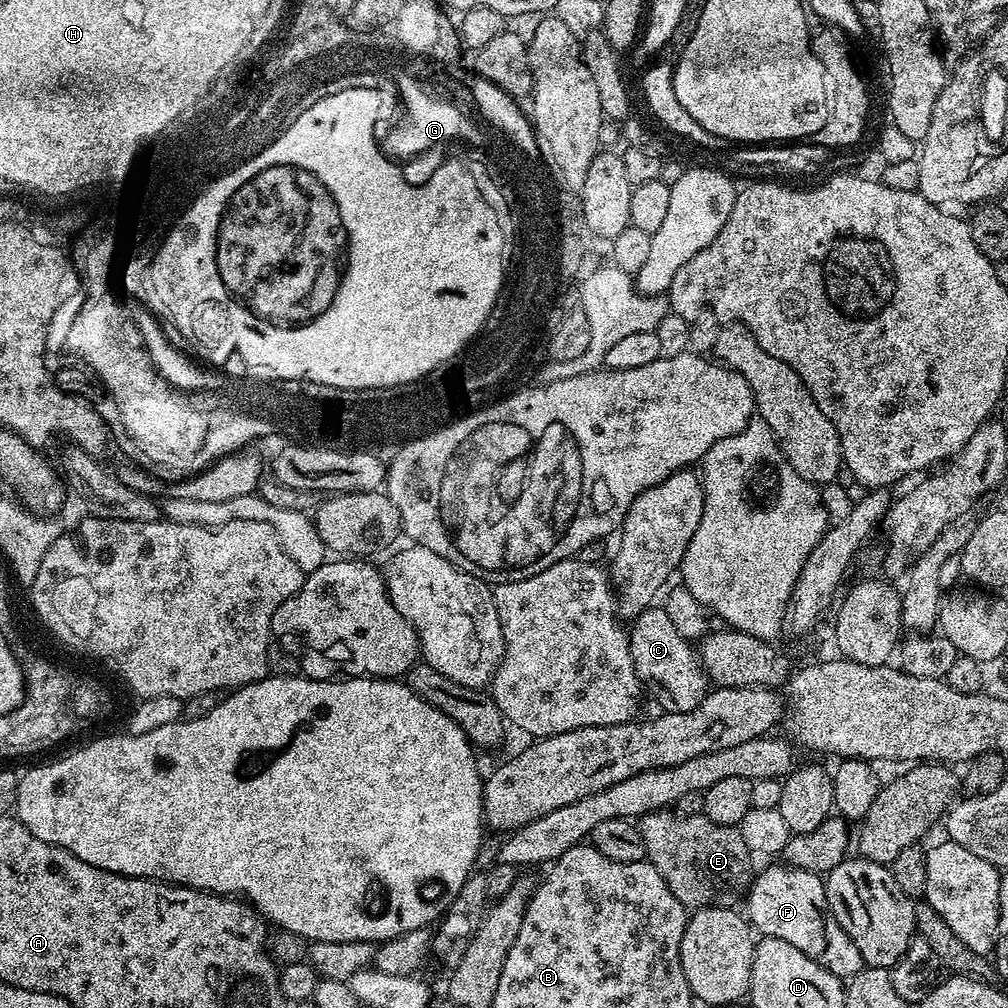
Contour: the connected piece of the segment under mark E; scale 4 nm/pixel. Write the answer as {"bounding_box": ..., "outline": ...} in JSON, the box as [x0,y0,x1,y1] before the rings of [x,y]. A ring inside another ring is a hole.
{"bounding_box":[638,810,754,910],"outline":[[[661,810],[647,812],[638,820],[638,827],[648,851],[647,863],[656,867],[658,874],[662,874],[666,886],[670,886],[670,894],[674,894],[674,898],[678,898],[678,902],[682,902],[685,909],[695,910],[719,905],[735,892],[747,893],[754,879],[754,860],[743,842],[739,827],[710,822],[703,814],[688,815],[692,816],[675,816],[672,810]]]}

